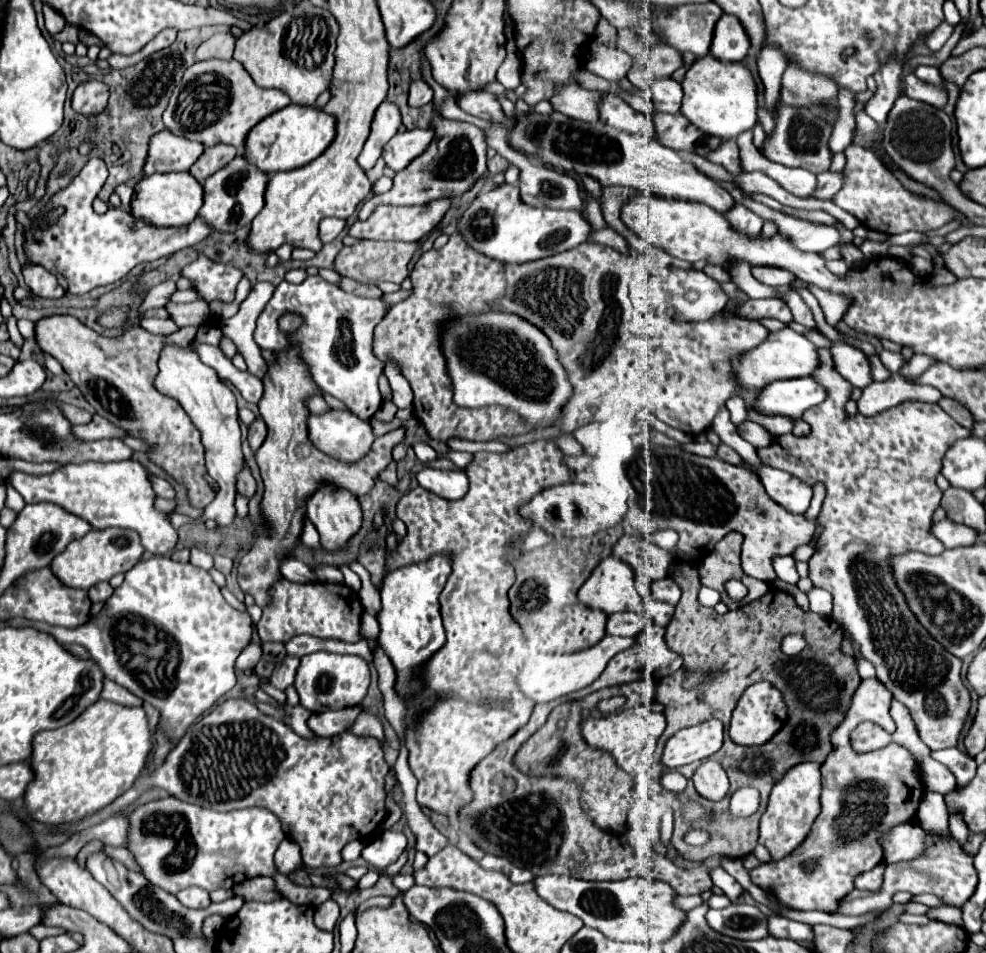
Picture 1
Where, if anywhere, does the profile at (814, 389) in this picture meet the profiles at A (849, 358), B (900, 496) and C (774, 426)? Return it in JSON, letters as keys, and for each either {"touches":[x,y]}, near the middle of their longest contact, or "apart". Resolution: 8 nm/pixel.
{"A":"apart","B":{"touches":[822,401]},"C":{"touches":[771,414]}}

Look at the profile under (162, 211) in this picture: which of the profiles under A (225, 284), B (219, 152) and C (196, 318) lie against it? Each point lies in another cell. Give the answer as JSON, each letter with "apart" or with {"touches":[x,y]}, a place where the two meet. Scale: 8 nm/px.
{"A":"apart","B":{"touches":[195,177]},"C":"apart"}

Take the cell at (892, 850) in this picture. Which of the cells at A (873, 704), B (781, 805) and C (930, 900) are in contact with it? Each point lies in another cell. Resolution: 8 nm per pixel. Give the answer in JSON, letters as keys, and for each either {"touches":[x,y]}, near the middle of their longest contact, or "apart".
{"A":{"touches":[888,833]},"B":"apart","C":"apart"}

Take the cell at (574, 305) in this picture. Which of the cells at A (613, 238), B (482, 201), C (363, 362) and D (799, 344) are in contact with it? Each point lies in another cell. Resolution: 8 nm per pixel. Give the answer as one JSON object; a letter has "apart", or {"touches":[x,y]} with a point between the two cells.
{"A":{"touches":[612,247]},"B":{"touches":[514,262]},"C":{"touches":[372,342]},"D":{"touches":[744,353]}}

